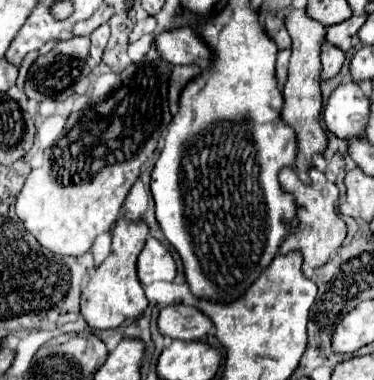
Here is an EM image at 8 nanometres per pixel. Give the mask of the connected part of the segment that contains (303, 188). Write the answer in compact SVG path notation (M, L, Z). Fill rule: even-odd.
M286 166L280 172L280 184L284 192L290 192L296 200L296 220L298 220L298 228L292 230L292 234L288 234L280 244L280 254L288 254L294 248L302 250L304 256L304 270L314 270L320 268L328 256L340 248L340 244L346 238L346 224L340 220L340 216L336 214L336 200L338 200L338 188L336 184L332 184L324 172L310 168L310 184L304 184L292 166ZM342 228L344 228L344 236L342 236Z

